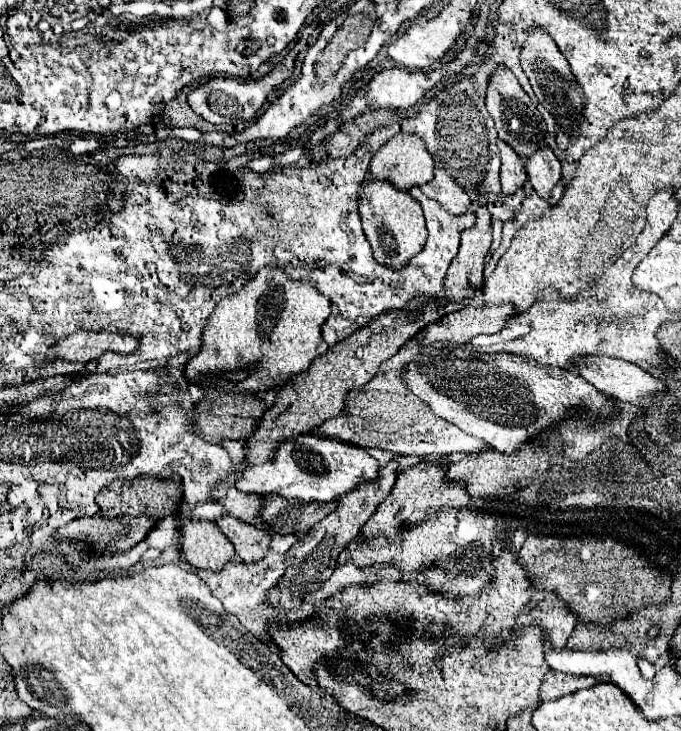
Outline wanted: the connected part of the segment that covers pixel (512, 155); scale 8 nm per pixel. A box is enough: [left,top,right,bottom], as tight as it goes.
[499,141,527,195]

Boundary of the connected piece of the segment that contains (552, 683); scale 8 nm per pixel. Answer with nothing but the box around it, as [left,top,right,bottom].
[541,671,609,701]

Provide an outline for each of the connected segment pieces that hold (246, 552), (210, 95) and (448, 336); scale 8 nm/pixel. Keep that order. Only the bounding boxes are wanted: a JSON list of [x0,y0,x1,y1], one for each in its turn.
[[217,515,271,563],[189,69,289,123],[413,305,515,345]]

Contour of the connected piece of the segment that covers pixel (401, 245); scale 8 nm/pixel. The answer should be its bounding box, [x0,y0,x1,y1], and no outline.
[359,179,427,269]

